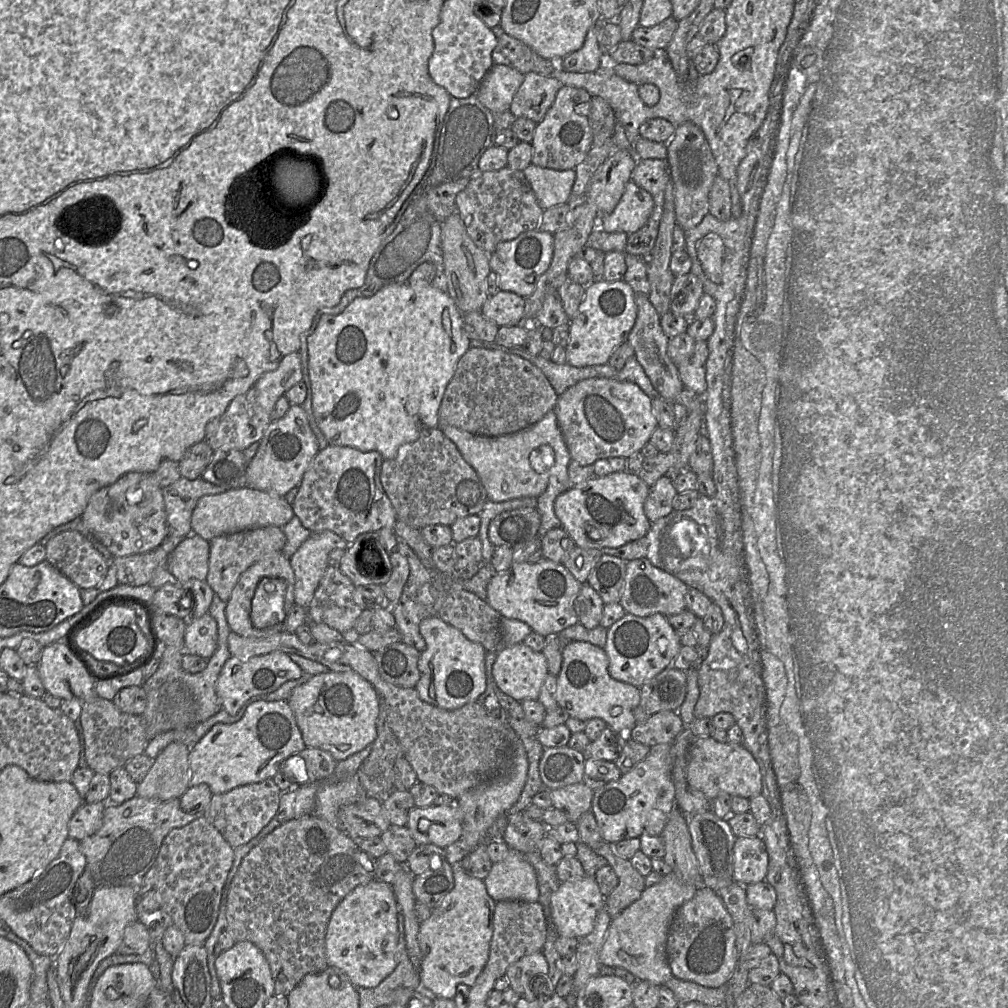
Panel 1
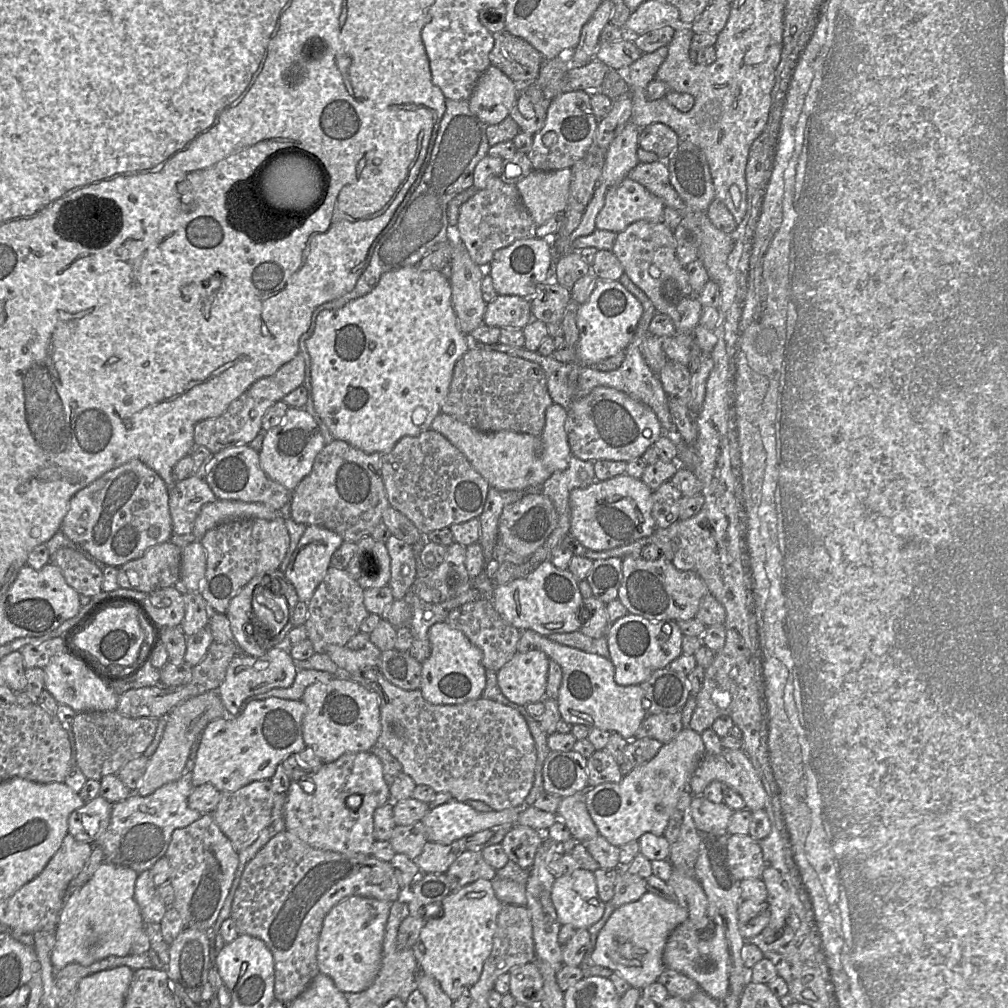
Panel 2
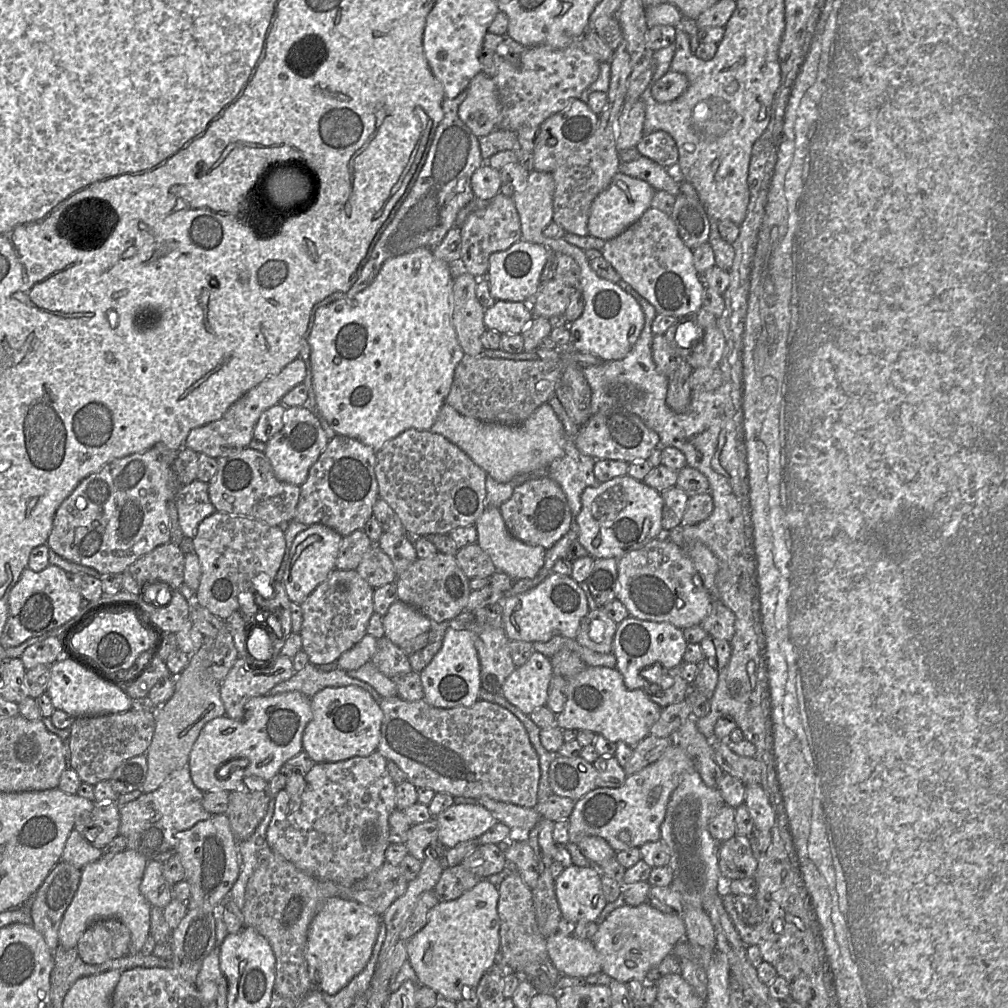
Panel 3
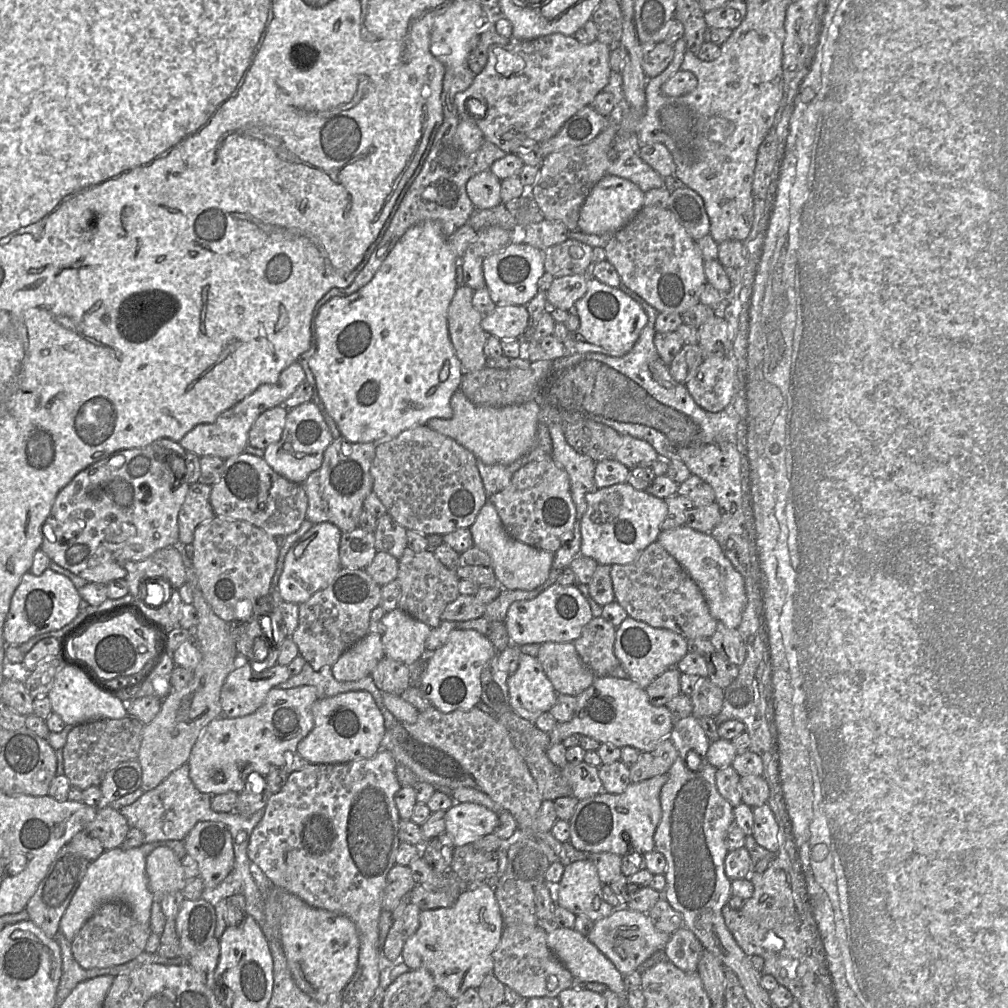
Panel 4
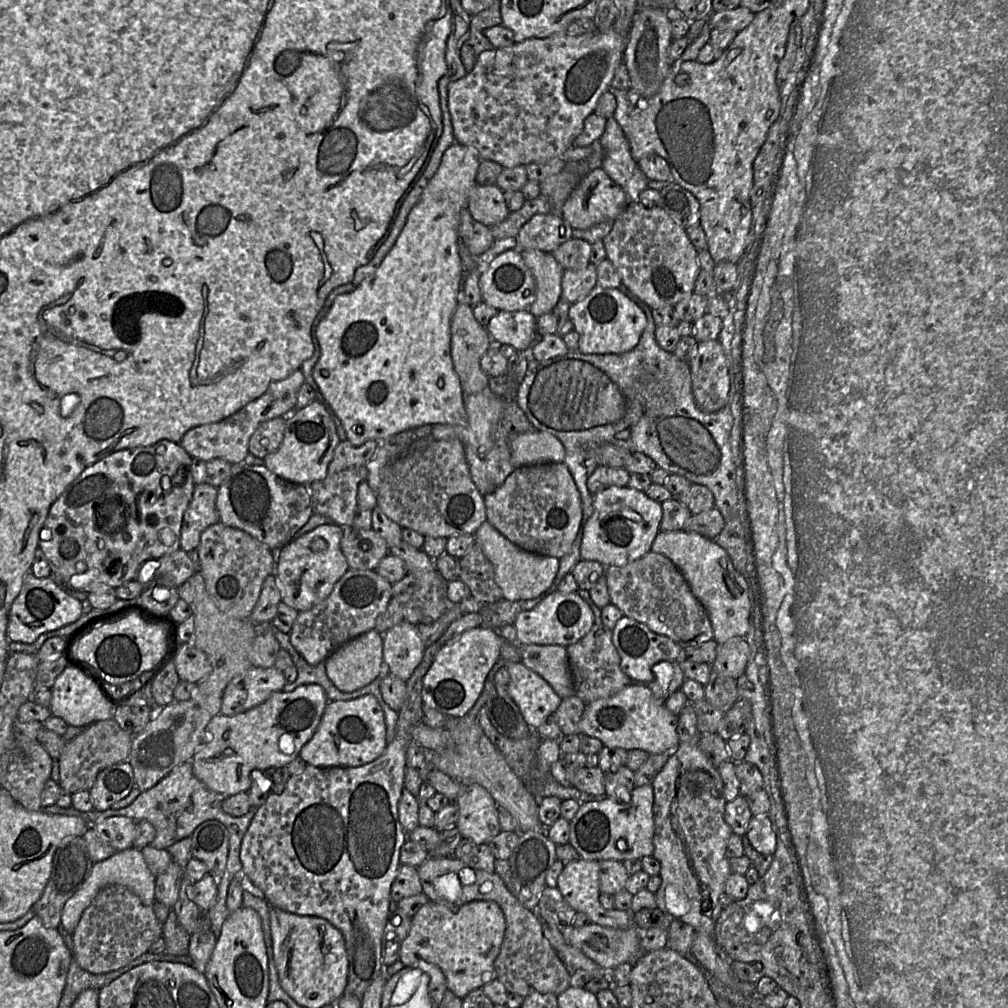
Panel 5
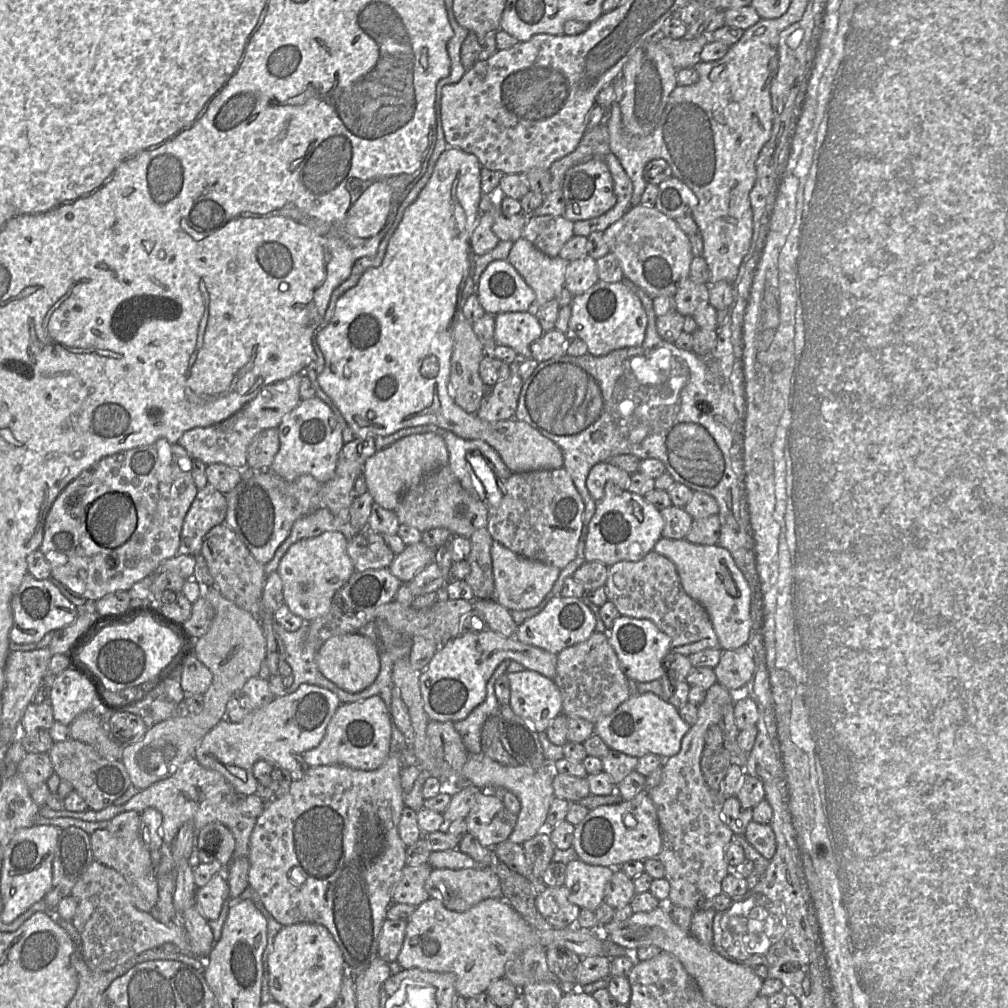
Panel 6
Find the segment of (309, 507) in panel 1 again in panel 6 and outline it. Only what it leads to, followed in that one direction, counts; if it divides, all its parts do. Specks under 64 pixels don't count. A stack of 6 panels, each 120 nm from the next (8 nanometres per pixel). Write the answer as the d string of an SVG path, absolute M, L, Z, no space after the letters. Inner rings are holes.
M356 437L345 443L339 453L334 475L322 484L319 505L339 517L347 517L354 498L355 480L363 473L365 461L375 452L373 437Z

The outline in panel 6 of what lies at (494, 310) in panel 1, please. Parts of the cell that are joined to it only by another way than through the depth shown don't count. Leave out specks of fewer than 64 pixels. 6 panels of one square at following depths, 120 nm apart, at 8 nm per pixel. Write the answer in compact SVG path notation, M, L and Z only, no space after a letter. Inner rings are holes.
M529 312L495 315L495 343L512 348L517 355L531 359L531 345L539 341L543 334L544 331L538 319Z

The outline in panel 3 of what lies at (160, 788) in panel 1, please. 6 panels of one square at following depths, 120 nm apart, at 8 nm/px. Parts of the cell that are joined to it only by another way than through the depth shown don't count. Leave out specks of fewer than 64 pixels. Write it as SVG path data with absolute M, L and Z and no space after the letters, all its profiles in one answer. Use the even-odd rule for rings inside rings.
M204 637L201 647L190 655L186 668L176 677L175 690L170 699L156 707L154 733L145 753L147 775L140 789L142 793L156 790L172 772L187 766L191 749L205 724L225 716L220 682L208 673L214 639Z

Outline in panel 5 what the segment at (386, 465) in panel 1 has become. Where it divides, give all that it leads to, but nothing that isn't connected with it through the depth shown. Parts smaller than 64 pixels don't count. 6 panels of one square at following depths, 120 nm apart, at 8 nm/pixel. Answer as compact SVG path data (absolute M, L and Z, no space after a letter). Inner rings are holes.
M429 436L413 442L407 453L403 453L383 468L376 492L376 503L401 528L413 529L423 536L448 538L458 534L474 534L486 521L483 496L471 479L464 445L459 440L435 440Z

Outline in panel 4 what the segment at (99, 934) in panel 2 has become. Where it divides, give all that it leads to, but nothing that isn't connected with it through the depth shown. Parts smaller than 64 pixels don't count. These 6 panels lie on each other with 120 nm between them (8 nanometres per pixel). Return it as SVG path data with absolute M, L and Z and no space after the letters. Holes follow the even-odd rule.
M140 847L105 850L96 860L89 863L79 887L60 920L59 931L72 942L85 922L101 905L108 902L126 904L139 923L150 925L154 900L155 896L149 888L146 874L146 857Z

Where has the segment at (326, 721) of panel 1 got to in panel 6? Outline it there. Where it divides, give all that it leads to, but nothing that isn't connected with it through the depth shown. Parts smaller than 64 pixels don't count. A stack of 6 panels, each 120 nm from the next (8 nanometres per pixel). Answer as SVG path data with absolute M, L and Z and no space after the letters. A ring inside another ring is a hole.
M381 697L342 703L330 720L320 744L304 752L302 757L310 767L341 765L357 770L375 770L390 754L391 733L392 720Z

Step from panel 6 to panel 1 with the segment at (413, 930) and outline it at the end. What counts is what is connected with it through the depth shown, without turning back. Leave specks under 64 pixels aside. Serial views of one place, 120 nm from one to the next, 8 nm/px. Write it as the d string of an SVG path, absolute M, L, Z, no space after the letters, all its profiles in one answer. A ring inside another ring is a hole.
M453 864L454 887L432 909L429 918L419 925L418 941L422 953L419 970L421 989L432 997L453 999L459 984L472 987L485 967L494 929L496 902L487 893L483 880L469 876L461 864ZM673 874L650 887L646 887L641 897L612 918L599 961L611 967L621 967L631 972L637 980L646 980L662 986L673 977L666 953L668 929L675 911L689 901L698 887L686 884Z

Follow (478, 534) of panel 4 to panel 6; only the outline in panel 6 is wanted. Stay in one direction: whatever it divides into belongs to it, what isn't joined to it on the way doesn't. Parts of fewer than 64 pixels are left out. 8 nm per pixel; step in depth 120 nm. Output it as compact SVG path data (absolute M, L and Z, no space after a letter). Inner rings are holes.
M499 542L491 545L494 599L509 611L526 610L539 605L557 580L559 568L517 555Z

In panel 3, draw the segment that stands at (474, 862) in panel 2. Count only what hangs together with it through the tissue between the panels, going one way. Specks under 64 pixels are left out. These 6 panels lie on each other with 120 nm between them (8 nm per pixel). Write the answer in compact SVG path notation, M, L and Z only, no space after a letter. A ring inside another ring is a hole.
M458 864L445 868L433 889L439 902L451 901L471 890L481 879Z

